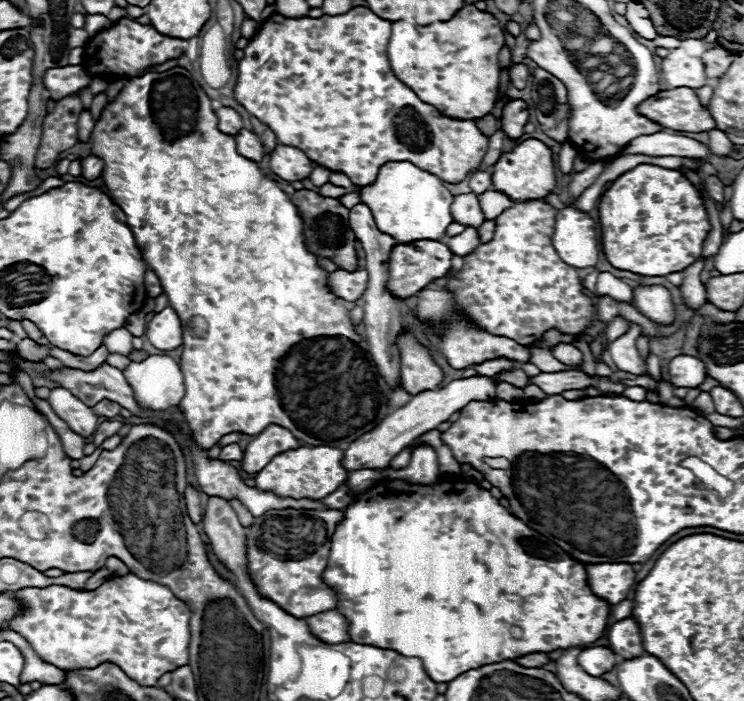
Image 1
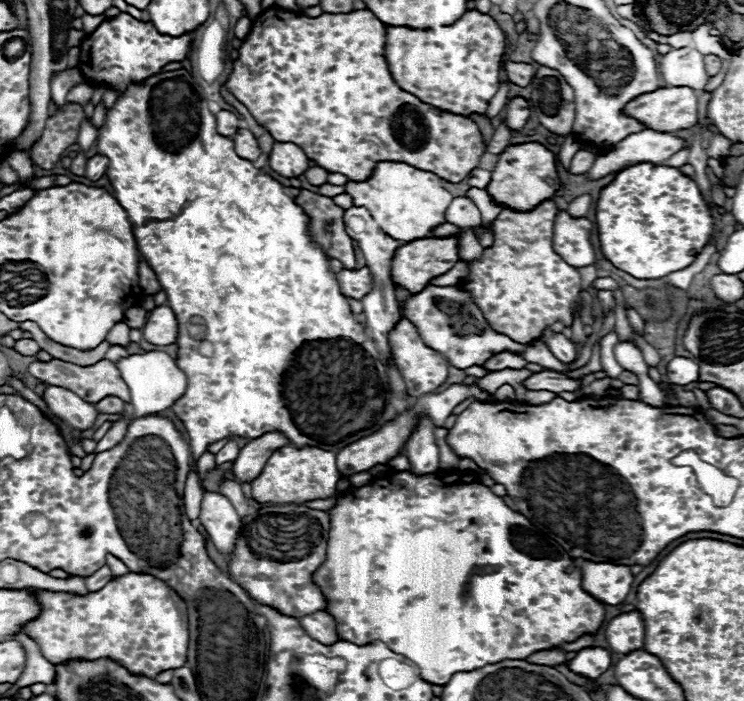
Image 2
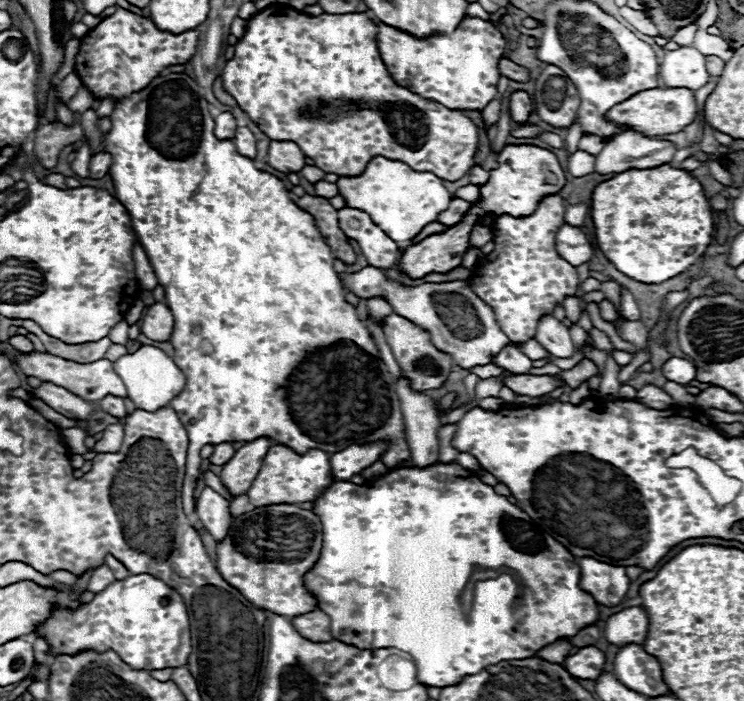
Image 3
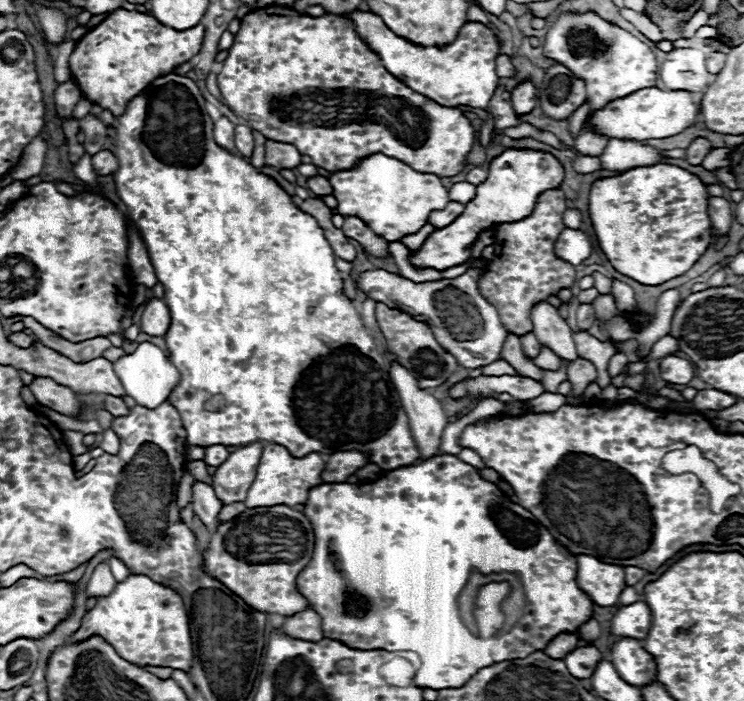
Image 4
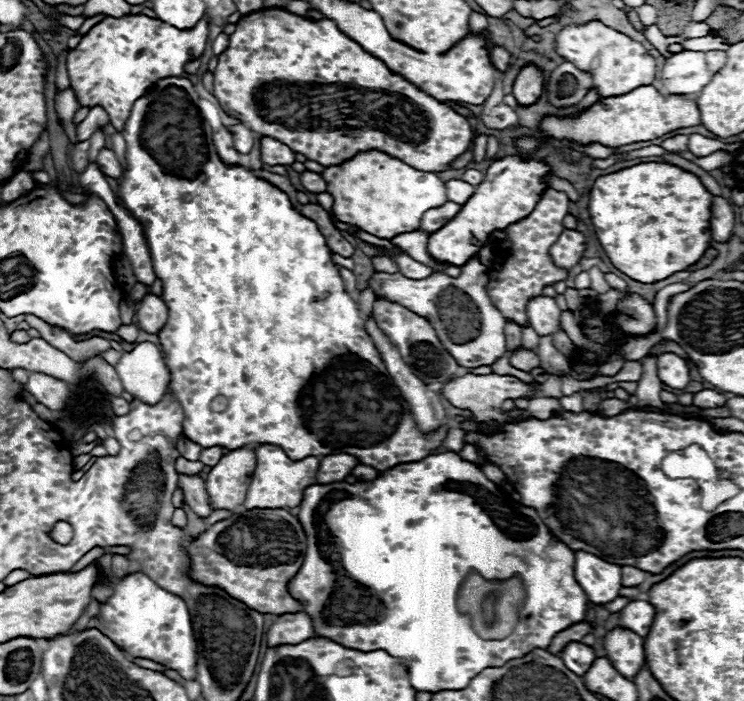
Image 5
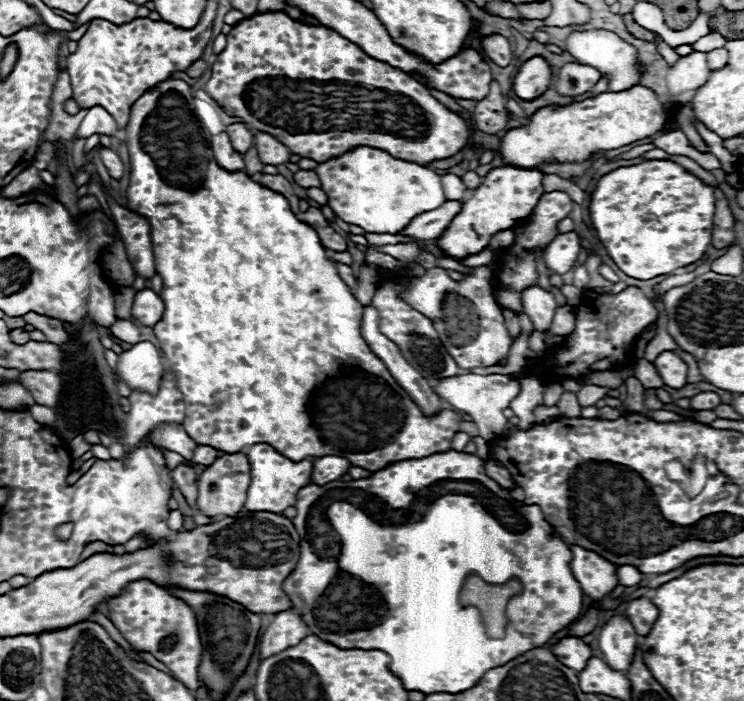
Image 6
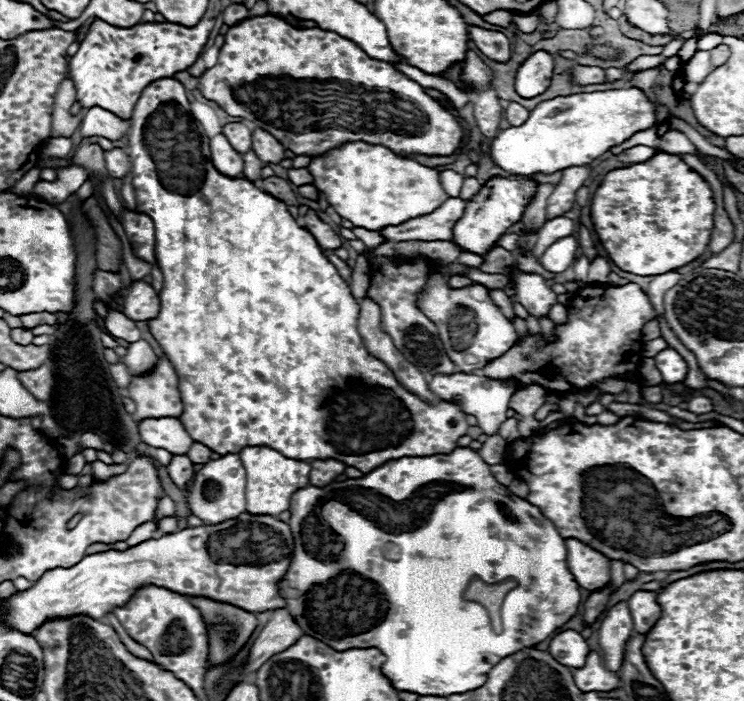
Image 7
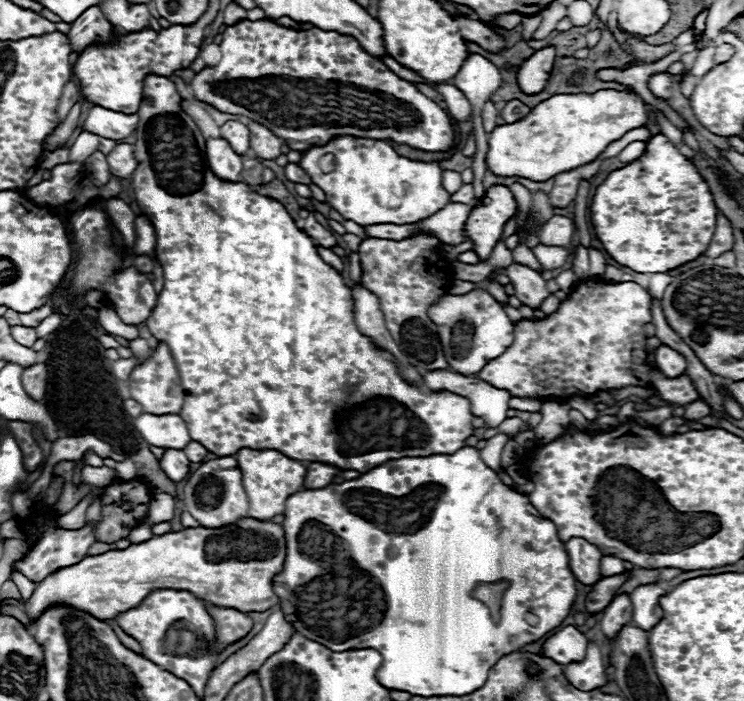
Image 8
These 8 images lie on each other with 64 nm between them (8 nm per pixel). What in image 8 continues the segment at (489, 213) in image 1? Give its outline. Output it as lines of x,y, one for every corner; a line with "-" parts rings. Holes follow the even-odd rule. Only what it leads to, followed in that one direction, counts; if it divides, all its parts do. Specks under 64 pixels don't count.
444,170
444,174
442,174
442,186
444,186
450,194
458,192
458,190
460,190
460,186
462,186
460,174
458,174
458,172
454,172
454,170

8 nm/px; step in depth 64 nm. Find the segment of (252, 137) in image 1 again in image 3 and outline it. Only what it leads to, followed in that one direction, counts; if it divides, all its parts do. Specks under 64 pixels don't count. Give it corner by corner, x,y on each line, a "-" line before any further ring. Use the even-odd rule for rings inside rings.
238,126
238,128
236,128
234,146
236,146
236,150
238,150
242,156
254,160
254,156
256,156
256,138
254,138
254,134
252,134
246,126

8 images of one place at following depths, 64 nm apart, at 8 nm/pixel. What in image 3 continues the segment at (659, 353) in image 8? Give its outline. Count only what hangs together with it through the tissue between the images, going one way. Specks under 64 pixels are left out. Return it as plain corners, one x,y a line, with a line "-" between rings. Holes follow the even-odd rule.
672,356
670,360
664,362
662,374
666,380
676,382
676,384
690,384
696,378
696,366
690,360
676,358

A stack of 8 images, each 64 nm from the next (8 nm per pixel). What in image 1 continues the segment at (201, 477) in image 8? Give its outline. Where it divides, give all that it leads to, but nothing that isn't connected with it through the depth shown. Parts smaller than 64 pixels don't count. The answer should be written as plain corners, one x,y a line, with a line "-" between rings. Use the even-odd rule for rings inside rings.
268,426
260,436
256,436
244,450
240,470
246,474
258,474
276,454
292,448
300,448
302,444
280,426

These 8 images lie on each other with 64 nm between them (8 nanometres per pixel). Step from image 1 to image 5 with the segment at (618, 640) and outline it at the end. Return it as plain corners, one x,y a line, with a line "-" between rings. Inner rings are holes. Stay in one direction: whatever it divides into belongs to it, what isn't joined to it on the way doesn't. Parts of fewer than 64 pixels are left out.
632,600
628,606
620,610
620,626
630,628
632,632
644,638
654,622
654,616
656,616
656,610
652,604
644,600

